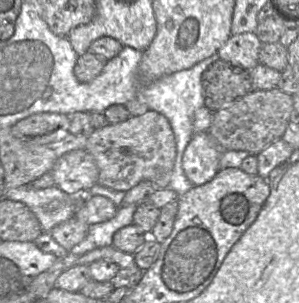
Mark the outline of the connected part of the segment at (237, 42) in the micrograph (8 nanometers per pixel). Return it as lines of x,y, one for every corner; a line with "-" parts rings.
254,33
231,35
217,53
222,60
250,71
259,64
261,45

